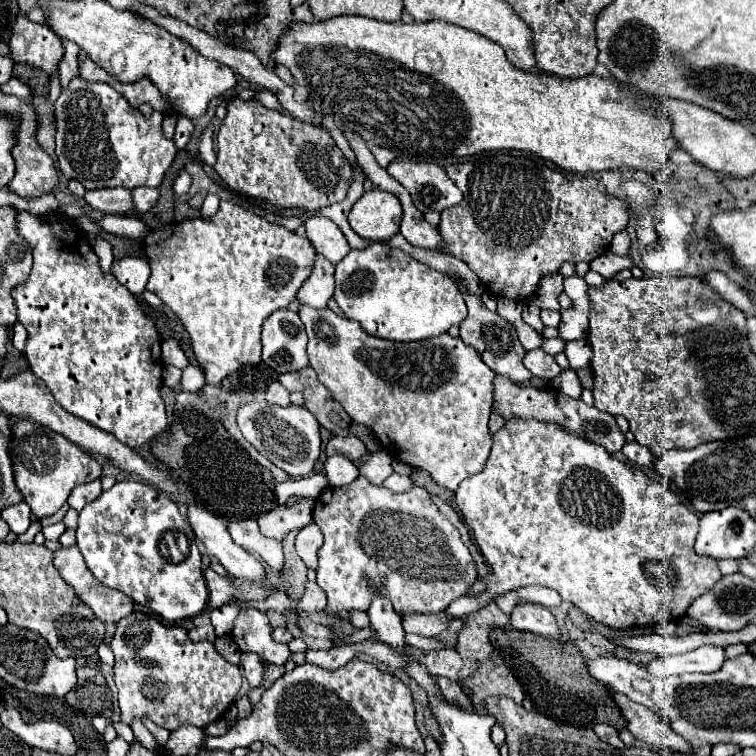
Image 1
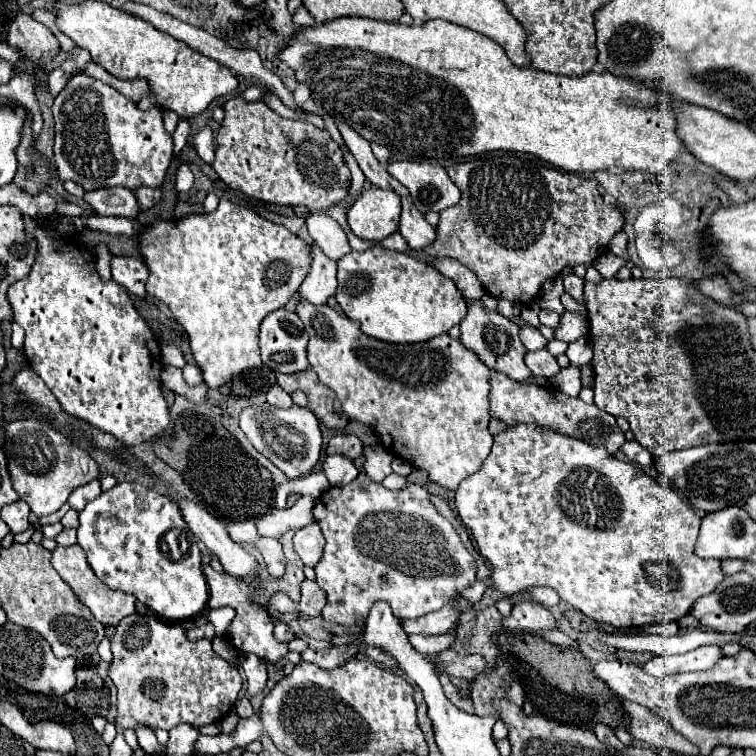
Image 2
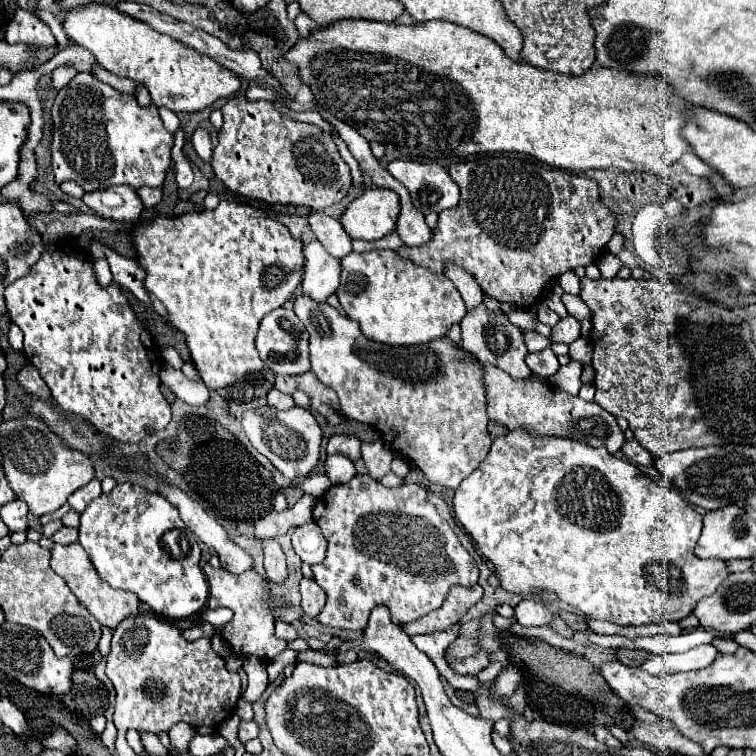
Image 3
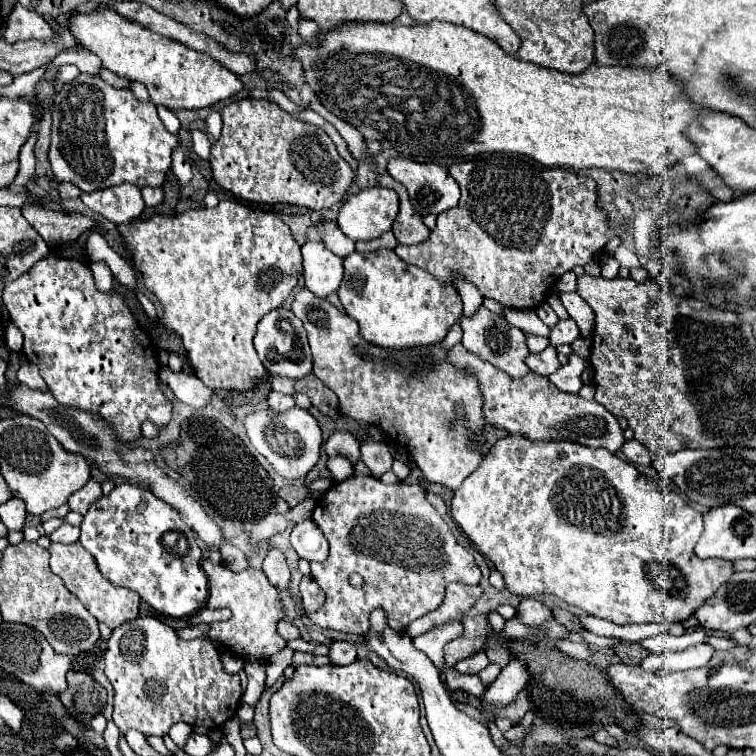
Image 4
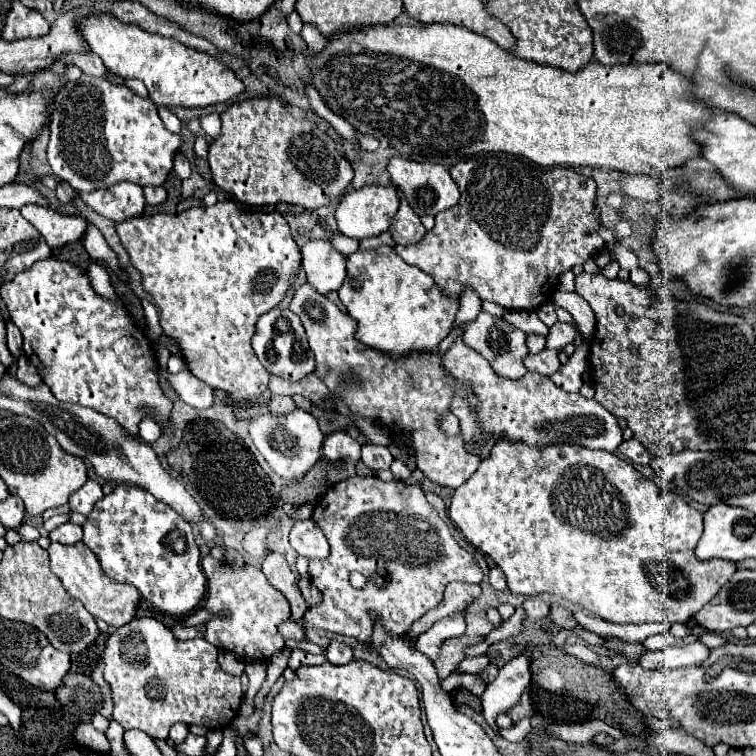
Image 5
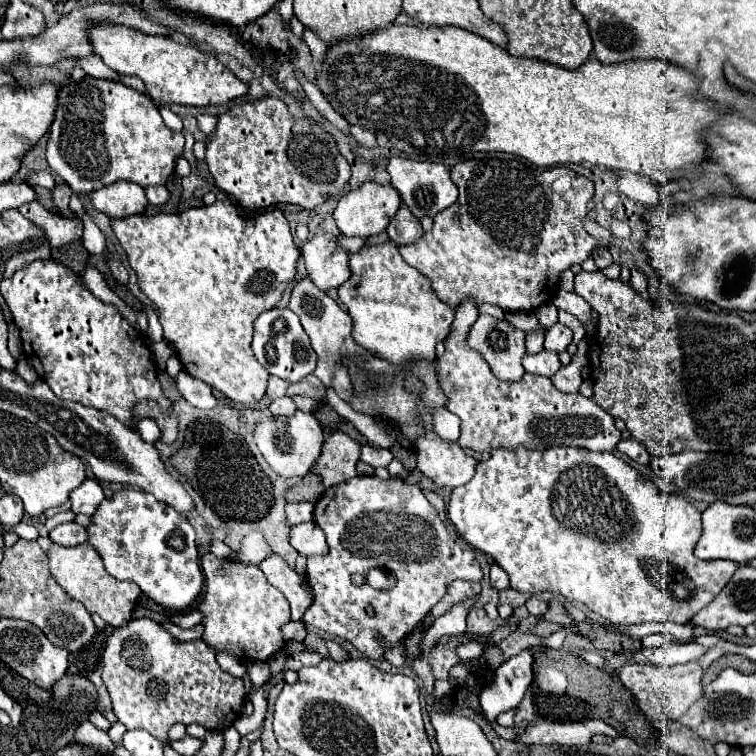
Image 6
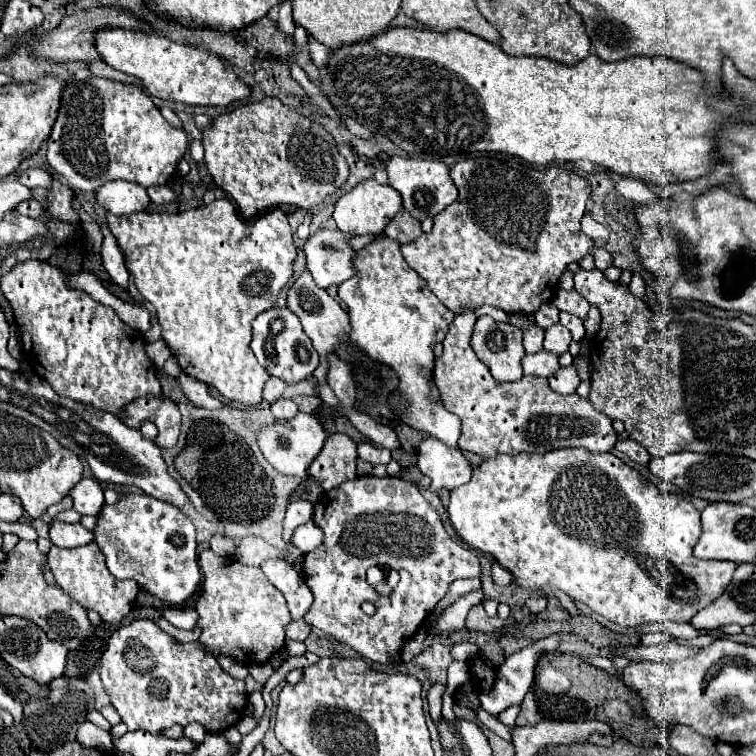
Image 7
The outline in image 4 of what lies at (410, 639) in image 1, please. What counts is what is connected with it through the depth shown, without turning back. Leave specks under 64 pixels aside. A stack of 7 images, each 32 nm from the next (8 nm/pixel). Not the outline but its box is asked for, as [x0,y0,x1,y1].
[412,620,462,668]

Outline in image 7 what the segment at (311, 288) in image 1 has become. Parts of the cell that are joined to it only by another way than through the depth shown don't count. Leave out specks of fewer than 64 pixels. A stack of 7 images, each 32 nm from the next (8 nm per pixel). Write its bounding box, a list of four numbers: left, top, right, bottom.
[304,230,354,290]

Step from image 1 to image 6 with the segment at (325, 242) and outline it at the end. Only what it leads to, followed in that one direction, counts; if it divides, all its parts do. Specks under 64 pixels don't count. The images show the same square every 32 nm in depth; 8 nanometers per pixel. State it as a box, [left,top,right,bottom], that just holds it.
[336,236,364,252]

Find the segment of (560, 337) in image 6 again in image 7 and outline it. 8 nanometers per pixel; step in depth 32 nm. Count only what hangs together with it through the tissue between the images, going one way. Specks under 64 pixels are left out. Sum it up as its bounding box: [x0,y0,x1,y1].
[544,324,572,354]

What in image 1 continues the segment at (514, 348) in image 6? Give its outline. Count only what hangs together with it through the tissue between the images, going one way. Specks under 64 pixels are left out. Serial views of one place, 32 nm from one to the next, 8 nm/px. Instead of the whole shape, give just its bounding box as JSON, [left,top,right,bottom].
[460,290,532,384]

